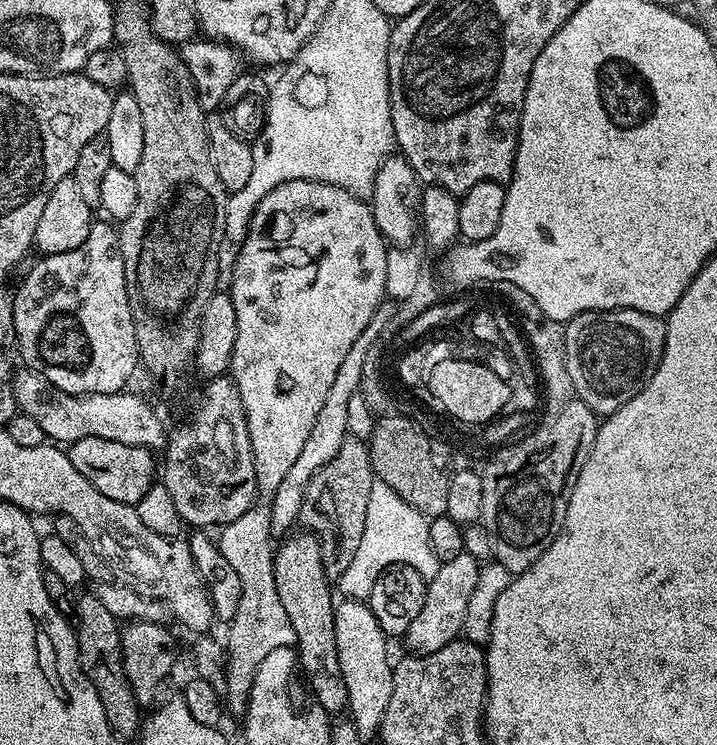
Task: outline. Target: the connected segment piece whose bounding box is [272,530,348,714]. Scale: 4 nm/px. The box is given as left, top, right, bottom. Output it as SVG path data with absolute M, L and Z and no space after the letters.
M307 530L299 531L293 531L291 535L284 538L289 538L289 540L282 541L280 549L274 552L272 556L272 561L274 562L274 582L278 590L278 598L282 598L282 606L290 618L290 626L296 635L294 647L298 657L298 664L302 669L302 676L304 672L305 678L312 683L312 692L316 695L315 703L319 707L325 708L330 714L340 714L347 709L348 700L345 679L342 678L342 669L338 662L338 647L335 646L334 599L332 600L334 588L324 572L320 542L311 532Z

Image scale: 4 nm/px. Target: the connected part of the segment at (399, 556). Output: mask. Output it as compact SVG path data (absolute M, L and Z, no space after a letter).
M379 482L373 483L366 505L362 540L358 545L357 554L351 559L350 566L338 579L339 595L350 600L367 601L368 595L374 590L374 582L378 582L382 573L395 564L414 566L414 570L418 570L418 574L422 574L425 580L432 580L434 574L438 574L441 563L430 550L428 522L429 517L414 510L414 506L402 502L402 498L398 498L398 494L390 490L390 486Z

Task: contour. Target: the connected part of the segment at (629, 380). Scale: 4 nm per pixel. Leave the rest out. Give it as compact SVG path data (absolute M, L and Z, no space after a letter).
M611 308L609 312L584 312L567 321L566 370L570 370L573 393L597 414L617 412L634 394L650 382L666 346L666 323L659 316L651 316L629 308Z

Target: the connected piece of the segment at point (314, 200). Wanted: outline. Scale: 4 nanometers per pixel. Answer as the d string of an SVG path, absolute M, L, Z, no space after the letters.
M291 180L266 194L262 202L252 215L252 221L248 227L248 237L242 242L238 258L234 262L232 271L232 287L230 295L234 302L234 310L238 314L238 338L234 338L234 354L230 375L236 384L240 395L240 401L244 407L246 426L250 430L250 446L254 454L254 470L256 471L256 486L261 493L273 494L278 489L282 478L289 473L290 468L298 459L298 454L310 437L310 430L326 400L326 394L337 377L338 368L346 357L347 351L357 341L367 324L374 318L375 312L381 308L386 293L386 262L388 261L389 245L383 234L379 232L375 219L372 216L371 207L365 201L352 196L346 190L342 190L336 184L323 184L317 180Z

